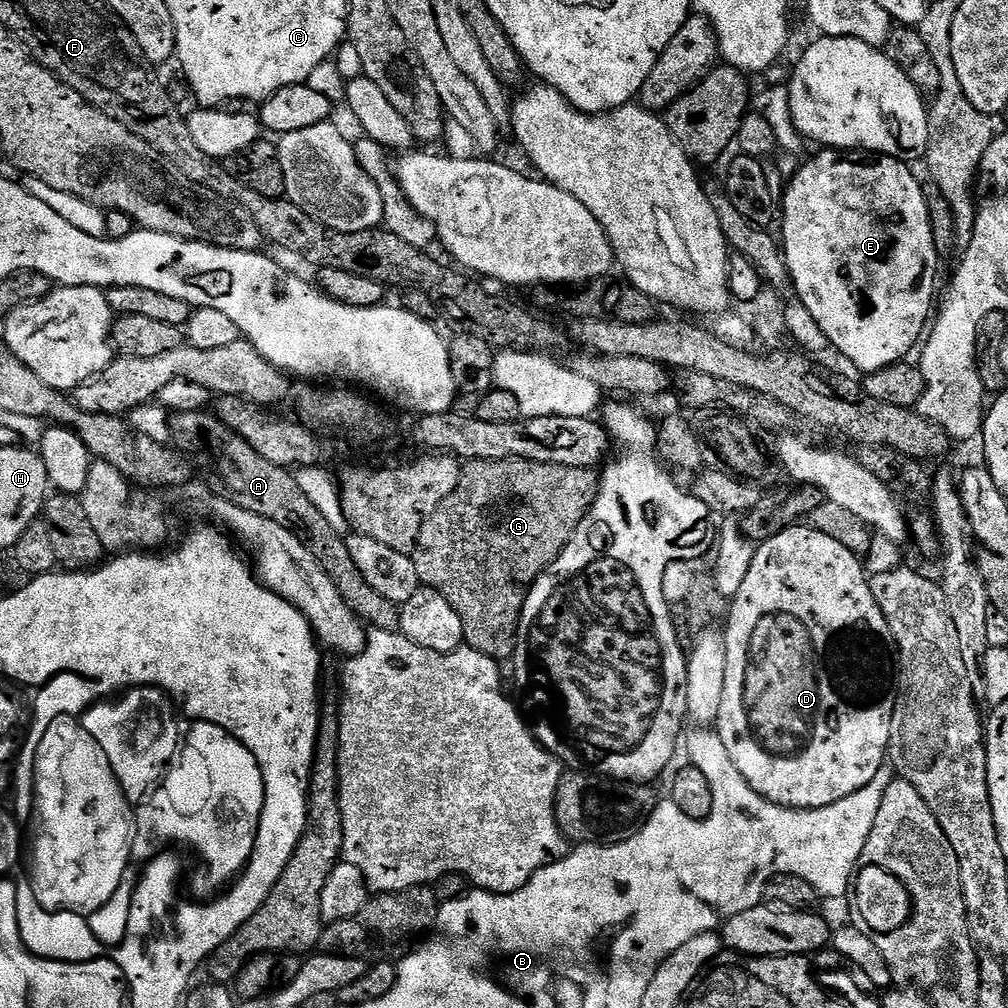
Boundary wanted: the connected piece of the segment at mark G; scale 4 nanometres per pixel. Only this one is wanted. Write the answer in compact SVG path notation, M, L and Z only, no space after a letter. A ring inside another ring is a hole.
M469 460L463 465L454 494L447 496L436 508L436 513L428 517L428 521L422 526L422 534L418 534L416 551L411 553L411 558L418 570L421 585L438 590L438 594L442 594L442 598L446 598L446 602L450 602L450 606L458 610L464 623L464 644L467 647L486 654L497 662L511 661L515 657L516 627L520 625L520 615L524 609L524 599L528 597L528 590L533 582L560 557L564 549L560 538L560 516L585 516L596 500L597 487L598 476L591 468L571 468L533 460Z

